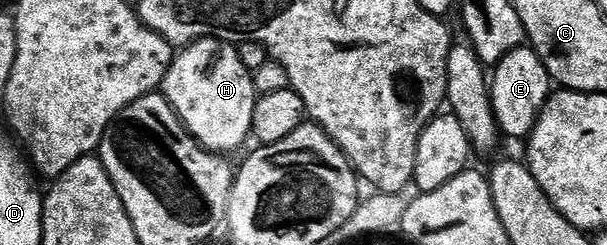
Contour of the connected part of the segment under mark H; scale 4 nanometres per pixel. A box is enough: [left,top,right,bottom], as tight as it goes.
[162,38,258,156]

